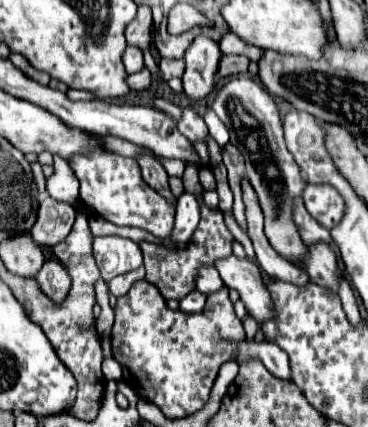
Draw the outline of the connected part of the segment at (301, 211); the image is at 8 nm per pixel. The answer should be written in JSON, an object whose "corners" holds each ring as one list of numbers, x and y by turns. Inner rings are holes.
{"corners":[[297,199,295,223,297,223,299,233,301,233,301,239,303,239,303,243,307,247,317,245,317,243,331,243,329,231,309,215,309,211,303,207,303,201,301,199]]}

